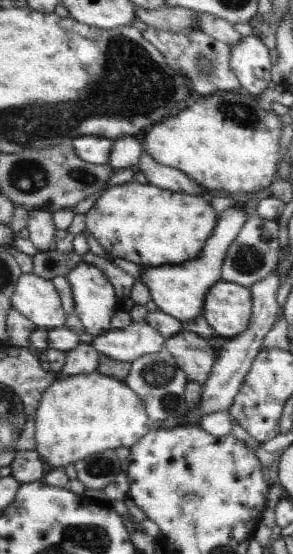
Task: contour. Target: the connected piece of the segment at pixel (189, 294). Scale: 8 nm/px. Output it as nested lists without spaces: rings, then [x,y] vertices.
[[[236,205],[229,207],[216,214],[211,235],[205,240],[195,260],[183,261],[179,265],[159,265],[159,267],[142,269],[143,273],[138,279],[149,289],[150,301],[157,306],[158,311],[181,323],[195,321],[195,317],[202,317],[203,297],[211,285],[221,280],[220,267],[227,248],[246,219],[246,213],[239,207]]]

